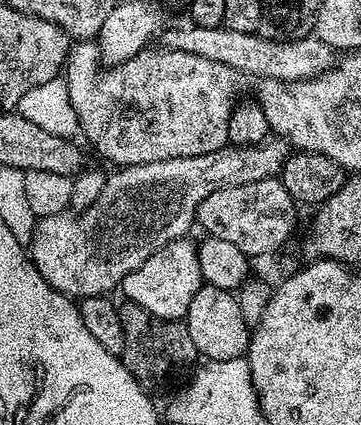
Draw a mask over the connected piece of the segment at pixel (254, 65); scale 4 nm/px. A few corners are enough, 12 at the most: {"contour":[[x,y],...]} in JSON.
{"contour":[[168,26],[168,48],[256,78],[315,78],[334,52],[221,26]]}

